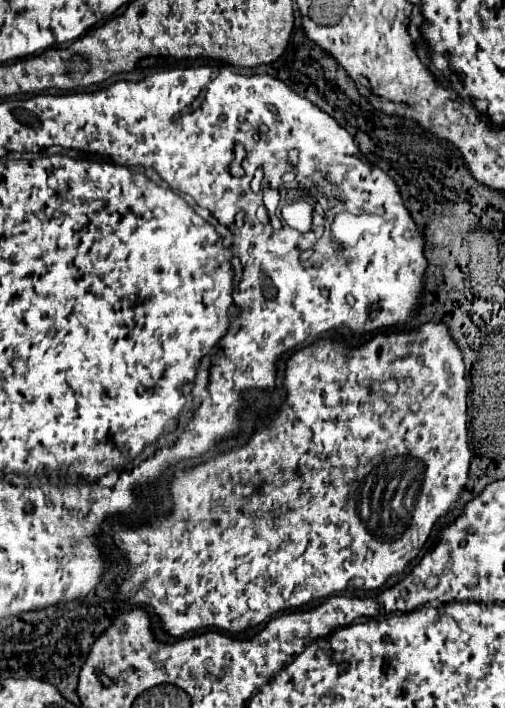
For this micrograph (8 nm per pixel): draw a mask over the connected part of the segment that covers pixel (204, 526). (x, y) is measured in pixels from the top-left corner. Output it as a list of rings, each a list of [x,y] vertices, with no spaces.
[[[428,322],[416,330],[376,334],[372,340],[354,350],[348,350],[342,342],[316,340],[312,346],[306,346],[294,352],[292,358],[288,358],[284,386],[288,390],[284,406],[272,418],[270,426],[258,426],[256,434],[250,438],[246,446],[226,454],[218,454],[206,464],[200,464],[188,472],[176,472],[176,478],[172,482],[174,506],[168,516],[154,518],[150,526],[142,526],[136,530],[120,528],[114,534],[116,546],[128,560],[128,572],[124,582],[120,584],[124,600],[130,606],[150,606],[152,612],[160,616],[164,630],[176,638],[202,628],[242,632],[246,628],[266,622],[276,612],[300,608],[308,602],[342,592],[348,588],[352,578],[362,578],[364,590],[380,588],[388,580],[388,576],[402,572],[418,556],[418,552],[430,536],[432,526],[454,506],[468,480],[468,382],[458,344],[454,342],[444,324]]]

